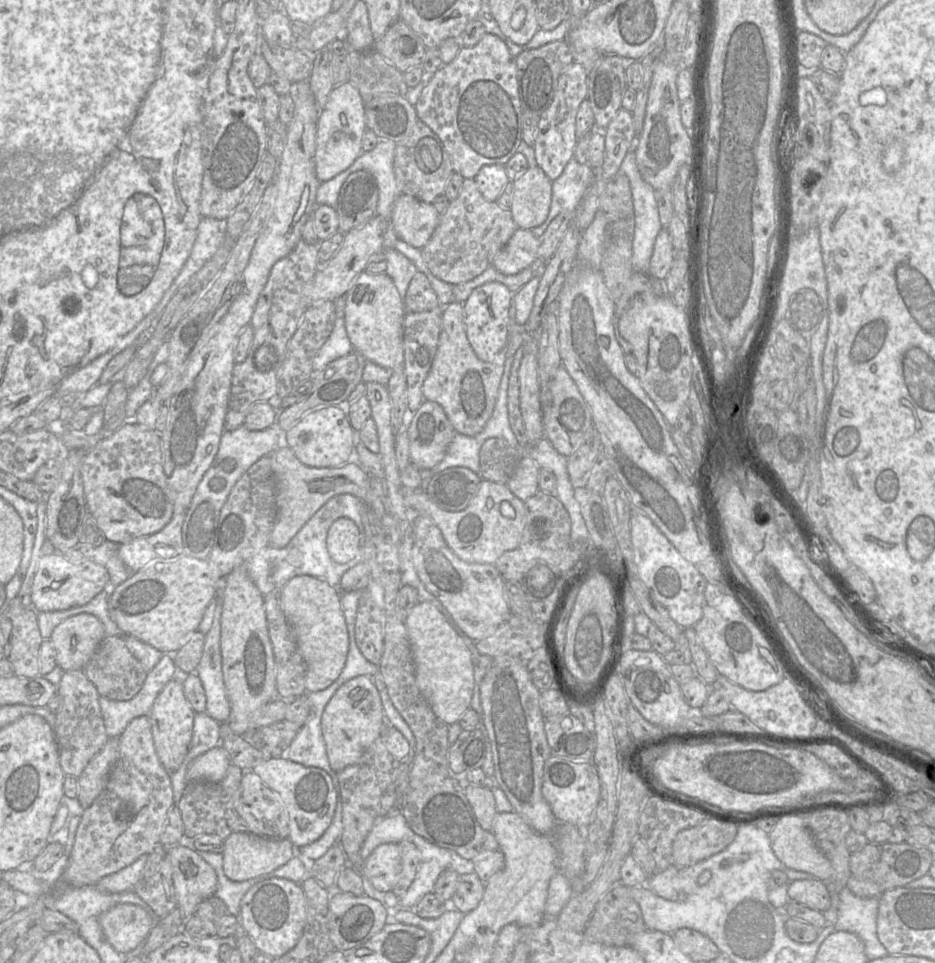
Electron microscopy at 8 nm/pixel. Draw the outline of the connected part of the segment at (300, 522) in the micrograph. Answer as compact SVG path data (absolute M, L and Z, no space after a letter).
M288 446L271 453L272 470L276 479L277 518L269 536L269 546L285 547L305 523L332 497L351 494L370 507L370 475L359 463L347 462L335 468L316 468L304 465Z

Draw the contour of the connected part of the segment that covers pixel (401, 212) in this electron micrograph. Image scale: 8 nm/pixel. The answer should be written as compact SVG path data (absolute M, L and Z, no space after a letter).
M402 193L394 202L390 223L401 240L421 249L429 241L439 219L440 213L432 203Z

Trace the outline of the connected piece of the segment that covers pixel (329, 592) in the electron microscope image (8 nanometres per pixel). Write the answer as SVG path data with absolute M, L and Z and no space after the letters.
M296 576L281 589L280 607L306 665L306 691L326 689L340 676L349 650L349 636L339 589L313 576Z

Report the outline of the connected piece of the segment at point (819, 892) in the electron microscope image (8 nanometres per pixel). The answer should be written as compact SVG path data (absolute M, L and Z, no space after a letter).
M819 879L789 881L787 888L791 902L820 912L825 912L831 907L829 891L824 882Z

